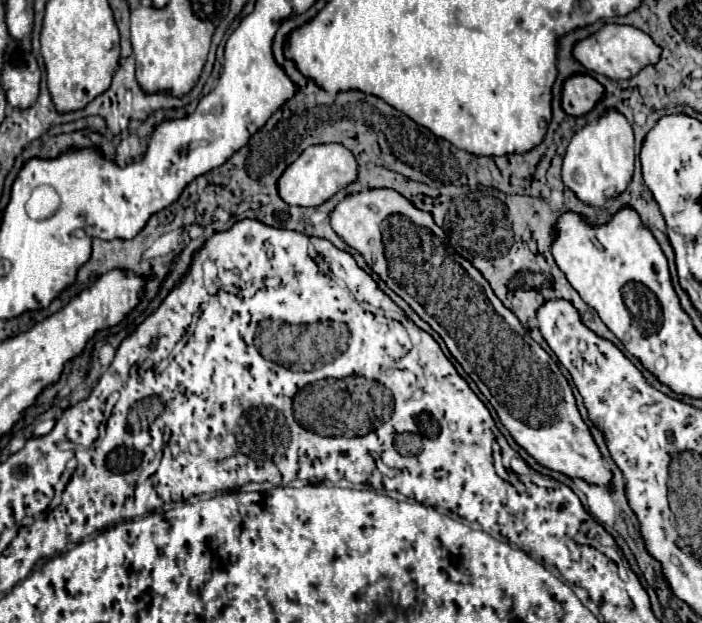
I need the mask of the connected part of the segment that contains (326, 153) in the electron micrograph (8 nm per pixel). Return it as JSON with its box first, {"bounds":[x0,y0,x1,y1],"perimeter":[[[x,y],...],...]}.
{"bounds":[278,144,358,206],"perimeter":[[[318,144],[306,148],[278,178],[278,194],[286,204],[318,206],[338,192],[338,188],[356,180],[358,164],[350,150],[340,144]]]}

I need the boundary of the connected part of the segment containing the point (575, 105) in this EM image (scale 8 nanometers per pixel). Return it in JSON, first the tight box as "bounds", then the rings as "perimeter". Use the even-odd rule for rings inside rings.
{"bounds":[562,74,602,116],"perimeter":[[[572,74],[562,84],[562,110],[570,116],[582,116],[594,108],[602,96],[602,86],[588,74]]]}

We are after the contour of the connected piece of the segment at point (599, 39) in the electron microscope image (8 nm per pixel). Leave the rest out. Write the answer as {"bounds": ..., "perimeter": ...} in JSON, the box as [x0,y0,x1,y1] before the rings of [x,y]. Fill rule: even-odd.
{"bounds":[572,24,658,78],"perimeter":[[[604,24],[594,34],[578,40],[572,46],[572,56],[586,68],[608,78],[630,78],[646,64],[658,60],[658,46],[642,30],[622,24]]]}

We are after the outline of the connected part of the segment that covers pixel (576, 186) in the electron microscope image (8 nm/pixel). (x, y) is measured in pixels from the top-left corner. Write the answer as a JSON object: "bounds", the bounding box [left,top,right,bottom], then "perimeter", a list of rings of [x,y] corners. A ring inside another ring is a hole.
{"bounds":[562,108,634,206],"perimeter":[[[608,108],[596,122],[580,128],[564,154],[562,180],[574,194],[594,206],[602,206],[608,198],[626,190],[634,172],[634,134],[628,118],[616,108]]]}

